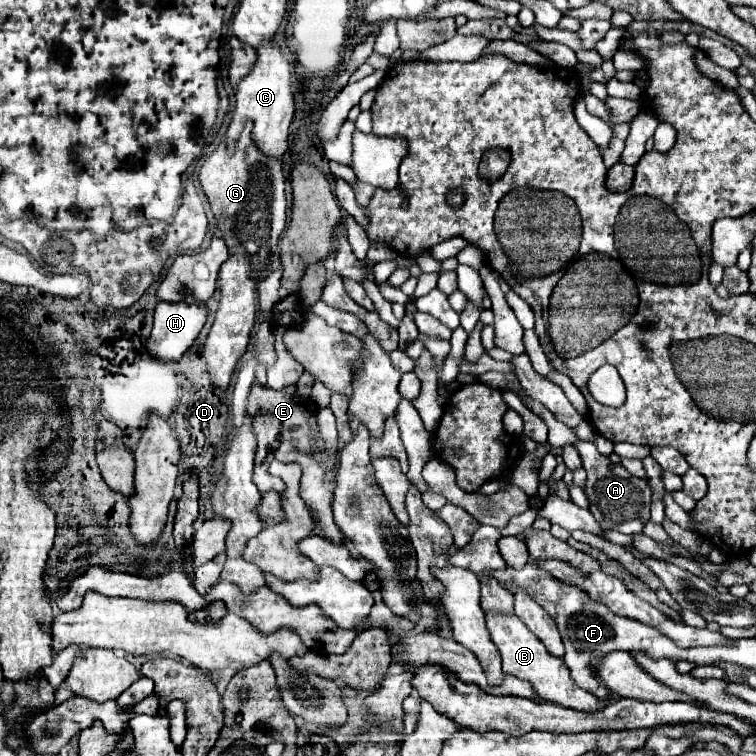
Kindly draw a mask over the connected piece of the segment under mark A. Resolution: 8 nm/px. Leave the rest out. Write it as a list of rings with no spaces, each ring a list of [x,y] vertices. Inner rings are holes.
[[[577,441],[575,447],[581,453],[583,467],[587,471],[587,487],[585,493],[589,497],[589,511],[601,523],[603,531],[621,531],[621,533],[641,533],[645,523],[649,521],[649,505],[651,505],[651,489],[645,479],[633,477],[621,463],[611,463],[609,457],[601,455],[597,447],[589,441]]]

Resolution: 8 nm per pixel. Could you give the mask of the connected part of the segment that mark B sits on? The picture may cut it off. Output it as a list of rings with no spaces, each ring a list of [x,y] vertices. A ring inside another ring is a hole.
[[[487,615],[487,629],[503,657],[503,673],[509,673],[521,681],[529,681],[533,691],[547,703],[585,713],[595,713],[601,709],[601,703],[595,695],[583,691],[577,687],[577,683],[573,683],[563,659],[549,655],[545,645],[531,631],[527,631],[527,627],[517,621],[515,615]]]

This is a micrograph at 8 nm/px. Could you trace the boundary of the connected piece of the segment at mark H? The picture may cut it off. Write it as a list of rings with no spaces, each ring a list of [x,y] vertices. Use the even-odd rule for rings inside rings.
[[[157,303],[155,307],[155,323],[153,323],[153,331],[147,339],[147,349],[153,357],[163,359],[163,361],[177,361],[181,359],[181,355],[193,345],[193,341],[197,339],[199,331],[203,329],[207,321],[207,305],[205,303]]]

